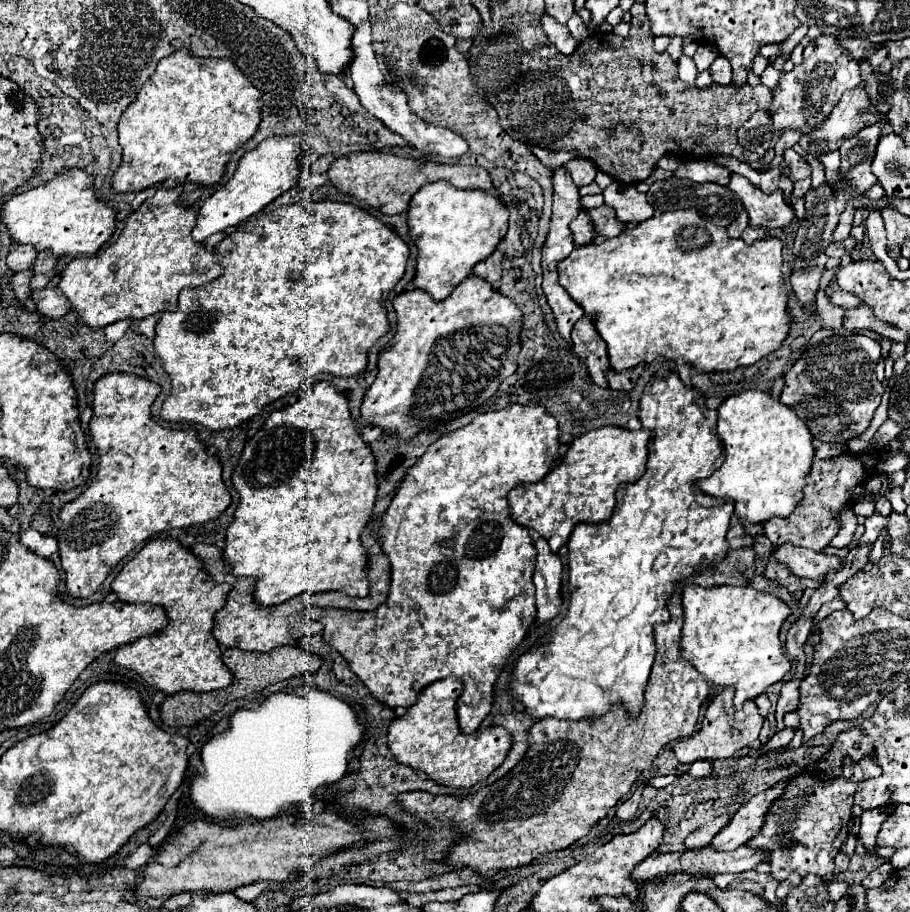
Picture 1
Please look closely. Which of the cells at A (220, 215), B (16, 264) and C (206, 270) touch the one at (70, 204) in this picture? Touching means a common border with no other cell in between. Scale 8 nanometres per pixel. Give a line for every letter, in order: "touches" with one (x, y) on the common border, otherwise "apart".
A: apart
B: touches (27, 244)
C: touches (87, 256)

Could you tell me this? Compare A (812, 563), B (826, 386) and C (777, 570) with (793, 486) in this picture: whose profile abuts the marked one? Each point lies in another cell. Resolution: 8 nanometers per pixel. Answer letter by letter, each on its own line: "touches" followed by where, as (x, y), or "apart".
A: apart
B: touches (798, 417)
C: apart

